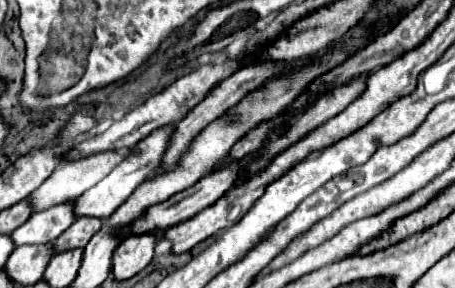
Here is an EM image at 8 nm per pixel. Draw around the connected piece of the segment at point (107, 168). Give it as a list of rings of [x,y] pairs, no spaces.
[[[103,151],[99,155],[91,155],[91,159],[81,159],[75,163],[59,163],[59,167],[55,167],[55,171],[45,179],[45,183],[29,195],[31,211],[39,213],[61,203],[73,203],[79,195],[83,195],[103,177],[107,177],[123,161],[123,157],[125,157],[125,151]]]

